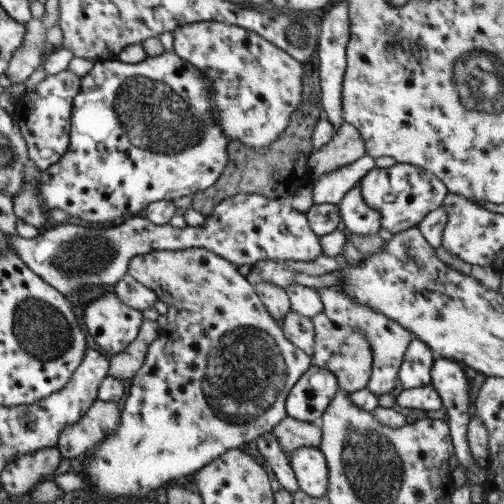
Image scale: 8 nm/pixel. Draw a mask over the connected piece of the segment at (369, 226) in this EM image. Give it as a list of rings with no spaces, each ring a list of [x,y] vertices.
[[[360,182],[346,193],[346,196],[339,202],[338,208],[348,234],[365,236],[378,233],[381,227],[380,213],[364,202]]]

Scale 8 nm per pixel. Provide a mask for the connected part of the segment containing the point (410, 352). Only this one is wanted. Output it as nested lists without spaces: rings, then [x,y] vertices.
[[[422,340],[410,341],[404,359],[398,369],[398,380],[402,388],[416,388],[431,384],[432,365],[436,354]]]

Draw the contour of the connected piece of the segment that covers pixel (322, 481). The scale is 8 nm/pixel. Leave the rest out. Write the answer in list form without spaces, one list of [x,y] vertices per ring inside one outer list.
[[[300,446],[289,456],[299,490],[313,498],[327,497],[328,467],[324,453],[312,446]]]

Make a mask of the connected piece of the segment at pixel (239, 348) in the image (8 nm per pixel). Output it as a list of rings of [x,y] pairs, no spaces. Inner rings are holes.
[[[188,248],[181,251],[152,251],[145,255],[135,256],[127,265],[127,273],[142,283],[144,286],[154,290],[158,300],[168,306],[168,320],[170,324],[164,331],[148,346],[146,360],[138,372],[127,382],[126,402],[120,413],[120,423],[114,433],[104,437],[96,447],[94,453],[88,452],[82,460],[82,478],[86,480],[86,489],[80,492],[89,492],[92,496],[97,495],[100,501],[150,501],[162,488],[173,483],[182,483],[190,478],[194,472],[204,468],[210,461],[216,460],[224,452],[235,448],[251,449],[254,442],[262,434],[272,431],[282,419],[287,417],[285,402],[290,389],[302,378],[306,370],[310,368],[310,355],[294,346],[284,336],[280,322],[270,316],[262,299],[258,296],[254,286],[247,282],[245,273],[237,265],[229,260],[218,256],[218,254],[206,248]]]

